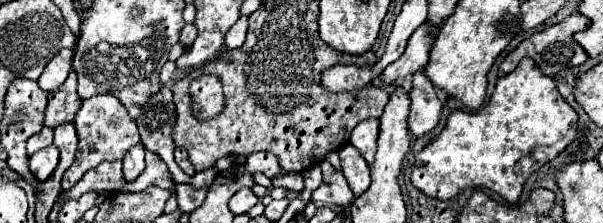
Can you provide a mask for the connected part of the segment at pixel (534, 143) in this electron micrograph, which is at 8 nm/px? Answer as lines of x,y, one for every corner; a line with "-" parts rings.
523,58
511,74
497,80
495,92
491,94
487,106
473,114
453,112
449,116
445,130
415,156
411,182
423,194
439,200
451,200
467,188
489,188
501,194
507,202
515,204
523,192
527,178
551,162
555,156
559,156
577,138
577,126
579,116
559,94
555,80
545,76
531,58

